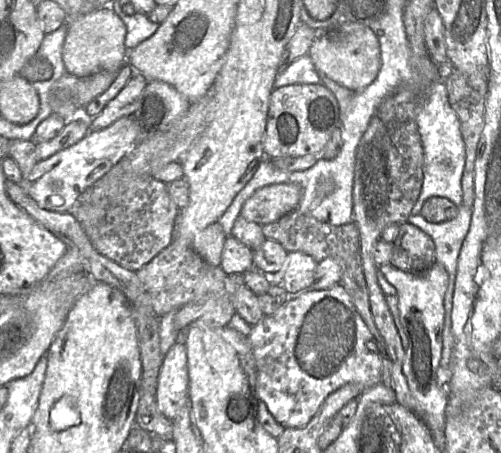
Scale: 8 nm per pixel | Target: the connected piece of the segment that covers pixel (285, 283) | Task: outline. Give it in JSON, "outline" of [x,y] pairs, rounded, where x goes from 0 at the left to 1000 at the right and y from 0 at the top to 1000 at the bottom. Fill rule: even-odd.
{"outline":[[[603,554],[577,556],[571,583],[547,614],[577,651],[597,651],[617,642],[629,616],[635,578]]]}

